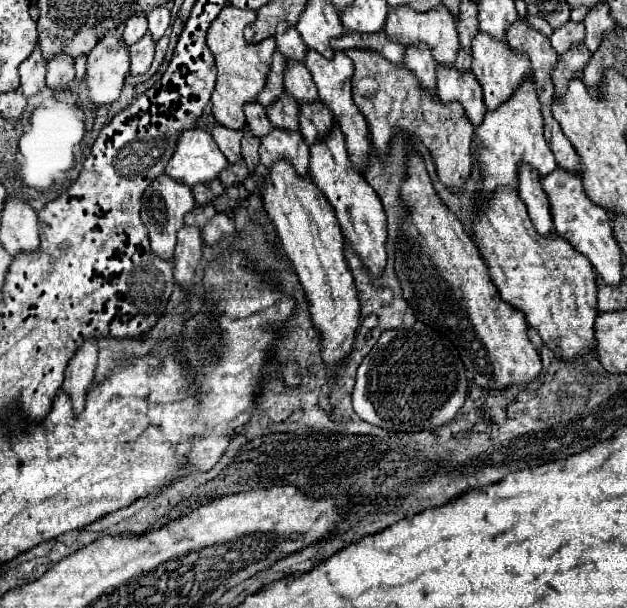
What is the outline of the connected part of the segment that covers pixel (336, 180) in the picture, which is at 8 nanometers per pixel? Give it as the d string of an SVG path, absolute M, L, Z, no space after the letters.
M334 121L334 127L324 137L316 139L316 143L310 147L310 177L318 183L320 191L326 195L326 199L332 203L336 217L340 221L342 233L352 245L352 249L362 257L364 265L374 273L380 275L386 265L386 215L382 209L382 203L374 189L366 183L366 179L354 169L344 135Z

